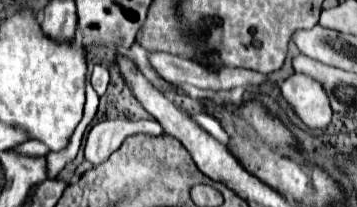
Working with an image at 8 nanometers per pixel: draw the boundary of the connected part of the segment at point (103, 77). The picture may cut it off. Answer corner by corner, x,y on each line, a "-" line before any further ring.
95,65
91,73
91,85
97,91
97,95
103,95
109,85
109,71
103,65

